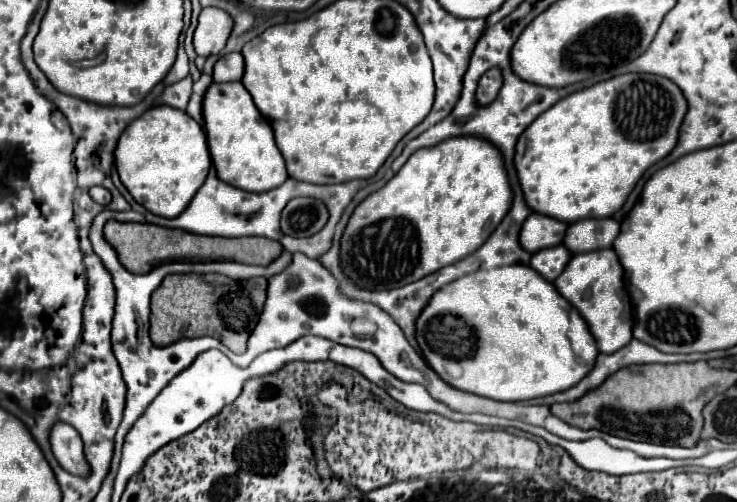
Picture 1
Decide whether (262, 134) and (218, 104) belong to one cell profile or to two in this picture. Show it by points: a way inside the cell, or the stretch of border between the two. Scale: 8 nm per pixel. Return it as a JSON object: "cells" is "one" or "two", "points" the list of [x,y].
{"cells":"one","points":[[248,131]]}

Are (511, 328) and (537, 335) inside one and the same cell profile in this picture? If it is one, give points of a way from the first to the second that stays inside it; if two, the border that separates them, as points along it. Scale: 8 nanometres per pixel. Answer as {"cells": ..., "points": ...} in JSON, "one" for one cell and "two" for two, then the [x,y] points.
{"cells":"one","points":[[532,338]]}

